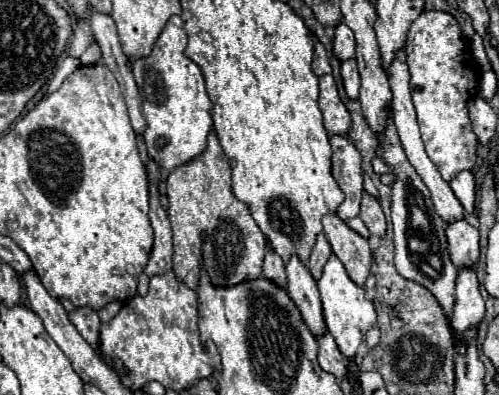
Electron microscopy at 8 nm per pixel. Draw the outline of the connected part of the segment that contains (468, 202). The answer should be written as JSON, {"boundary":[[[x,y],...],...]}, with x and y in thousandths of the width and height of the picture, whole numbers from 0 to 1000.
{"boundary":[[[938,430],[922,435],[914,451],[902,456],[902,476],[910,481],[914,501],[918,501],[922,516],[930,522],[934,542],[946,542],[946,532],[950,532],[950,506],[954,506],[954,471],[950,471],[950,446],[946,446],[946,435],[938,435]]]}

